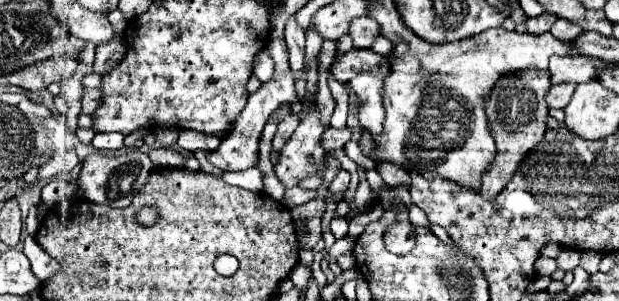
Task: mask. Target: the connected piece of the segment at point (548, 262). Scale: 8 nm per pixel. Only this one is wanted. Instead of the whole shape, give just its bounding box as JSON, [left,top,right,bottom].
[535,257,557,275]

